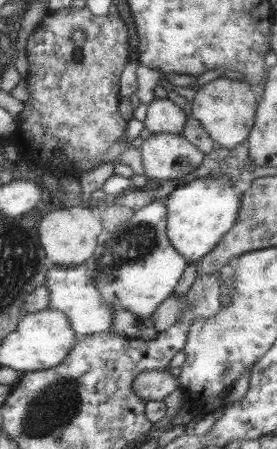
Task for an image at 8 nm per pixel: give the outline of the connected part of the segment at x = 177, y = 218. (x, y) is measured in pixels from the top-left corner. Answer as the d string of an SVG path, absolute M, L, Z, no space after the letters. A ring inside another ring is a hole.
M208 175L206 178L194 179L182 187L175 187L163 200L167 206L167 235L169 242L181 256L184 256L187 264L198 261L205 254L211 252L223 236L235 226L236 219L239 218L240 194L233 189L231 184L232 182L223 175Z

